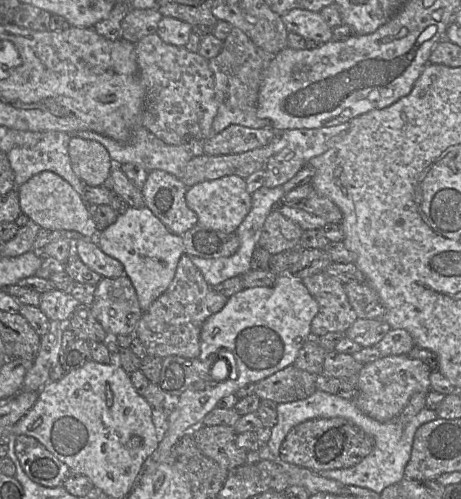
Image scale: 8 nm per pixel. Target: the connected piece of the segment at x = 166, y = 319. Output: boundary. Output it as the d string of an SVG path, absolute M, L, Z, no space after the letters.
M183 254L169 287L142 313L133 336L142 342L147 355L162 359L168 356L198 358L203 323L219 312L228 299L208 285L190 256Z

